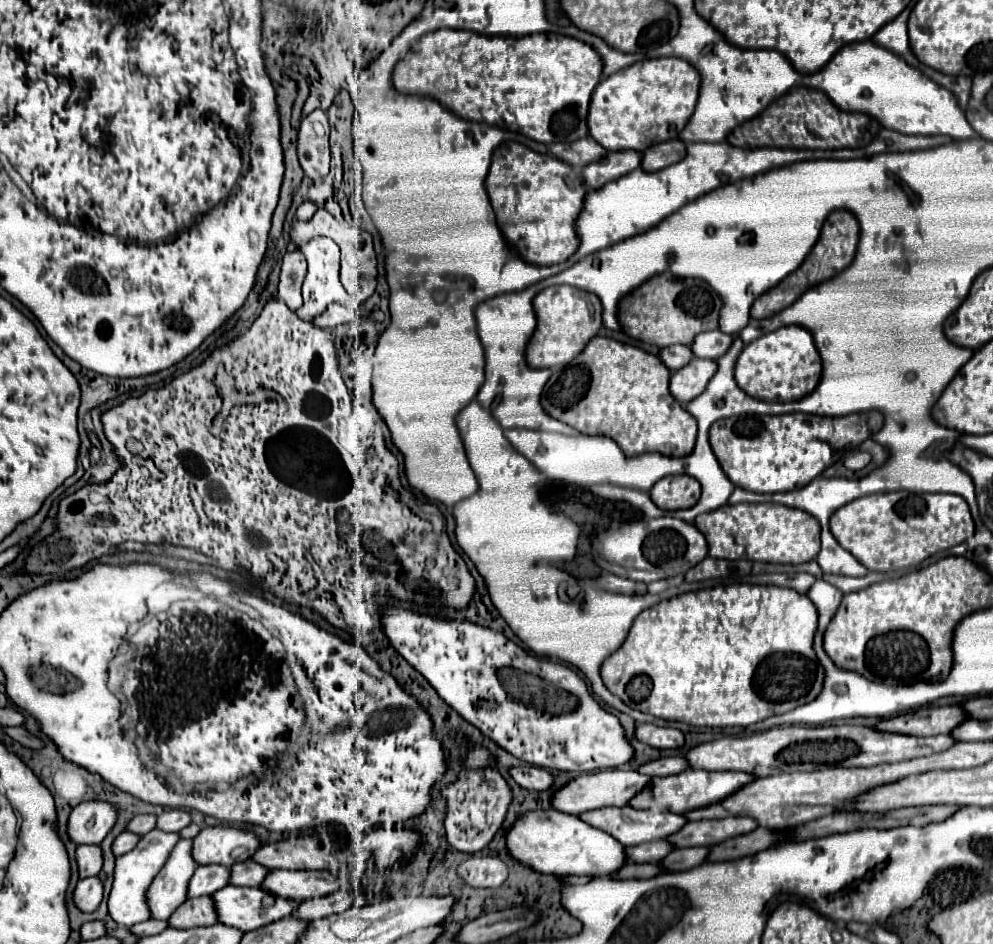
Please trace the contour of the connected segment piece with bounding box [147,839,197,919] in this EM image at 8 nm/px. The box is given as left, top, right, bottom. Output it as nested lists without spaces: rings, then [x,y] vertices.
[[[181,839],[161,873],[153,879],[147,893],[153,919],[169,919],[173,915],[173,909],[187,901],[185,889],[189,887],[189,877],[197,869],[191,851],[193,839]]]

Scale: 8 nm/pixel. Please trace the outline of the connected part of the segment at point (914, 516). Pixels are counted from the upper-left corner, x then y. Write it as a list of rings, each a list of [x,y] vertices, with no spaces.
[[[891,491],[859,497],[833,513],[831,533],[869,571],[891,571],[919,565],[923,559],[951,549],[975,533],[969,505],[959,495]]]

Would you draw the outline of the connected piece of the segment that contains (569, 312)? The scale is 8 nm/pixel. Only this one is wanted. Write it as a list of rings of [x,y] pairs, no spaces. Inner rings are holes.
[[[553,285],[543,289],[535,299],[533,307],[537,313],[537,329],[527,345],[527,365],[535,369],[567,365],[585,345],[597,335],[603,325],[601,301],[593,293],[581,291],[569,285]]]

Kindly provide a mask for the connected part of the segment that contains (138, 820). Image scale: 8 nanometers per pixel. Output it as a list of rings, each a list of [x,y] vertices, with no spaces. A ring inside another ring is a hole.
[[[137,815],[137,817],[131,819],[131,823],[127,825],[127,831],[145,835],[145,833],[149,833],[149,831],[155,829],[155,827],[157,827],[157,815]]]

